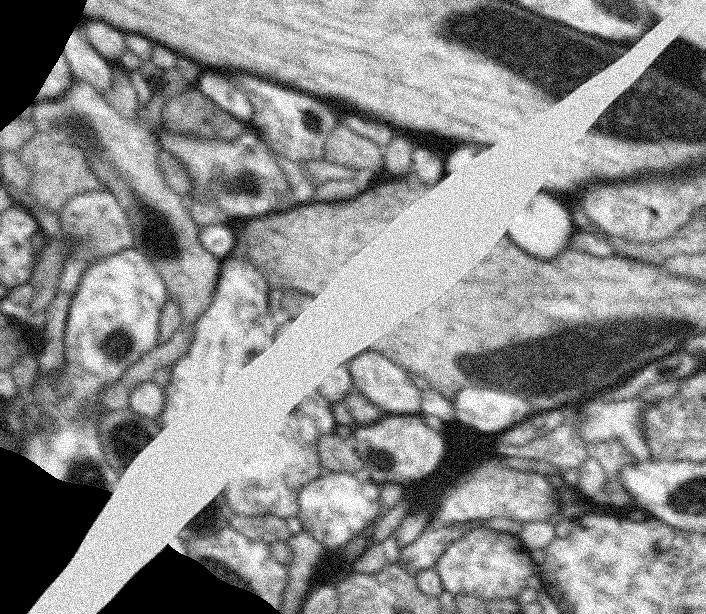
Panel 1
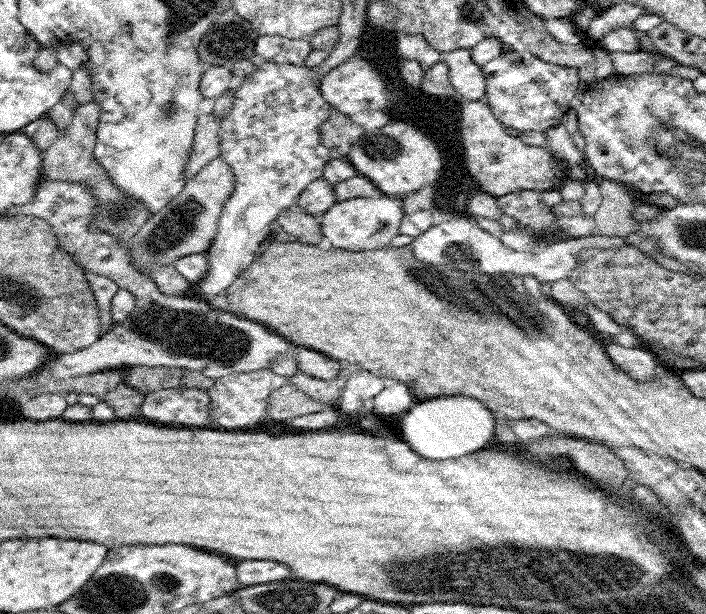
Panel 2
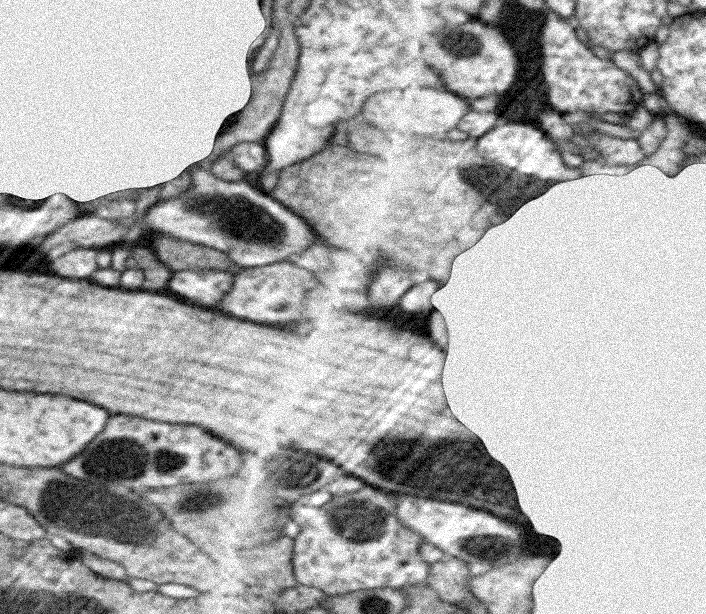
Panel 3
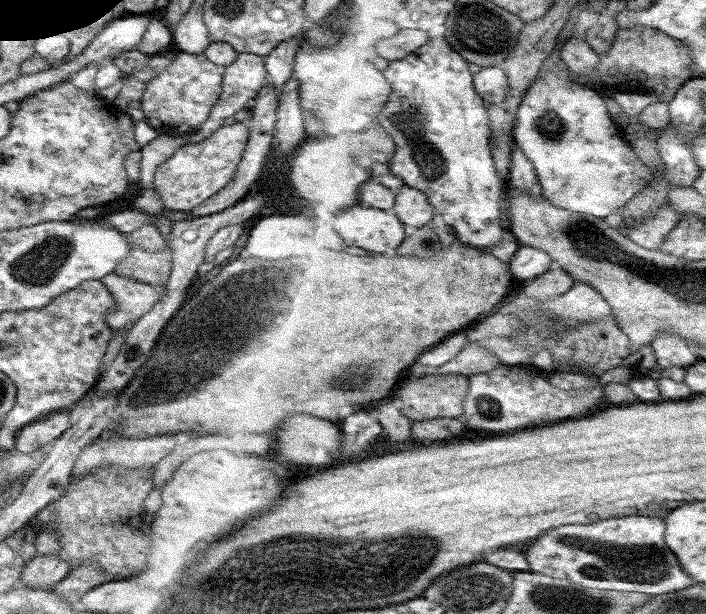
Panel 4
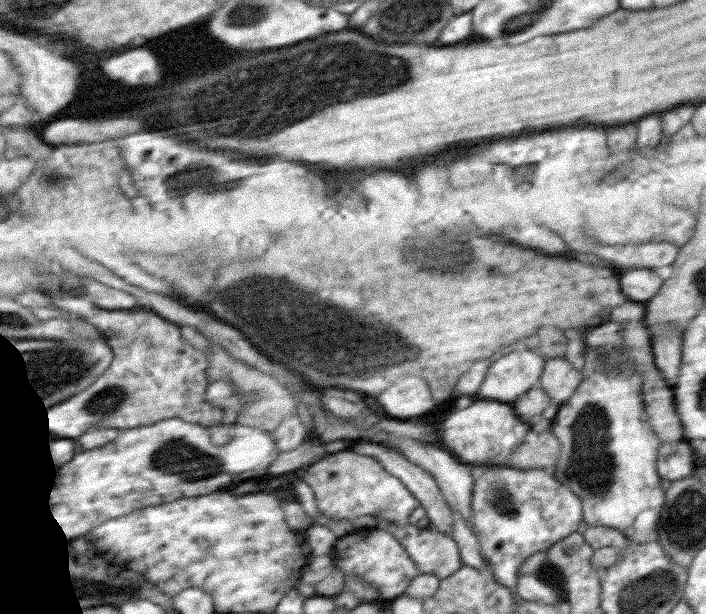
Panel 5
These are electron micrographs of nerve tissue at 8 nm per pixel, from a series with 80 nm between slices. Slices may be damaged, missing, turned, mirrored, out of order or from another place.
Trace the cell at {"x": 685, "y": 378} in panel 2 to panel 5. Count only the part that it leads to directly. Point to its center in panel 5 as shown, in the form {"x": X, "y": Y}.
{"x": 108, "y": 298}

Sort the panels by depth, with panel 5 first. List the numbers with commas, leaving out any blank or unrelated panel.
5, 4, 1, 3, 2

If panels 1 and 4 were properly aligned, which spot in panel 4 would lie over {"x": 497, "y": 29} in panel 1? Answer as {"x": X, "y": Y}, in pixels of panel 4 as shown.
{"x": 379, "y": 577}

